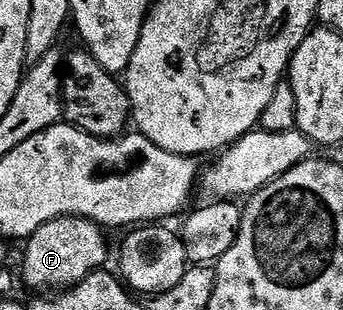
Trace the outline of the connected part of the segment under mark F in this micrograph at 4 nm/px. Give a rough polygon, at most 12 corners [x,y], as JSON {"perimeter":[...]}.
{"perimeter":[[50,220],[25,241],[22,283],[74,288],[106,265],[100,225]]}

